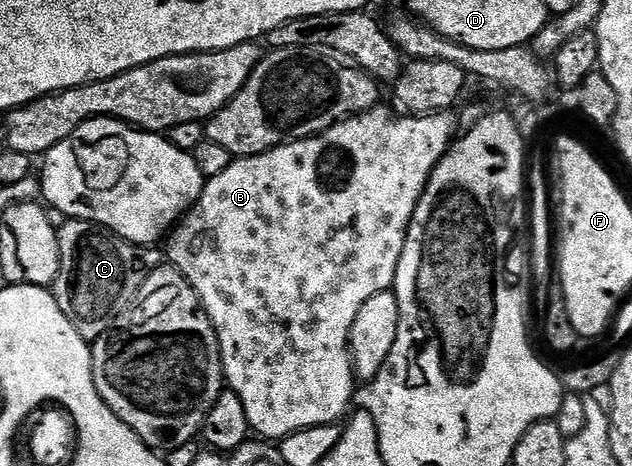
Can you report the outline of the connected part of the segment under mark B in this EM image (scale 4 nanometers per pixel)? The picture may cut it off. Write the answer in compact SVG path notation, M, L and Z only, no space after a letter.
M378 104L371 110L336 122L322 134L298 142L284 142L273 150L250 158L234 158L233 163L225 171L219 172L219 176L206 181L199 200L188 214L178 221L168 239L168 261L173 269L178 270L191 284L210 324L213 325L221 349L224 381L228 389L233 390L235 396L239 396L239 400L243 400L243 409L247 411L249 428L254 435L262 434L265 437L262 439L265 440L282 440L299 430L311 429L313 426L328 426L339 420L336 418L346 417L350 409L349 401L353 398L353 382L355 383L353 356L349 353L349 329L355 324L355 316L359 316L359 308L367 304L371 296L392 287L397 275L399 256L403 252L405 234L409 231L415 208L423 196L429 177L433 175L433 170L445 151L453 145L458 133L457 122L453 116L449 112L424 116L398 116L388 105Z

